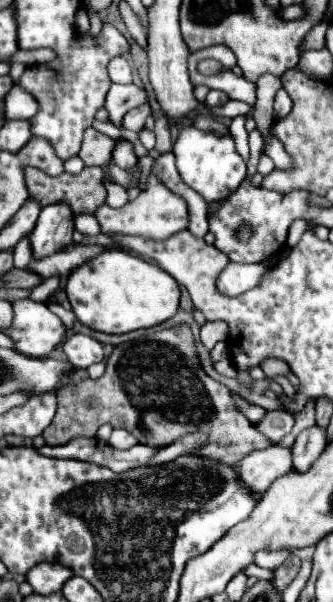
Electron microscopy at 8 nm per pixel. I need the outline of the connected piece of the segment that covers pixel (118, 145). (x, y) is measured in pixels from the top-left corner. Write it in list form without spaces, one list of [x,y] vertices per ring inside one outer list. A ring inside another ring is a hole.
[[[115,140],[115,148],[113,148],[113,162],[127,170],[127,168],[133,168],[137,164],[137,156],[133,152],[133,144],[129,140]]]

